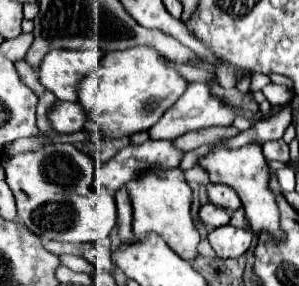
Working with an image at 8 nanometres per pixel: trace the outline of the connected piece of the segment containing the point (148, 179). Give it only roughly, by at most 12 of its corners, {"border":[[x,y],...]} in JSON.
{"border":[[180,168],[128,184],[134,236],[154,232],[184,260],[200,256],[192,190]]}

